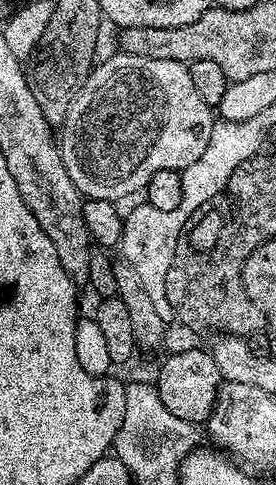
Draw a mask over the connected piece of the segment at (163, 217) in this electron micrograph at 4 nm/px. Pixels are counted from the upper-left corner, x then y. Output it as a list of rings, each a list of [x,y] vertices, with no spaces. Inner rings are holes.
[[[146,203],[135,205],[126,210],[123,218],[123,238],[118,248],[123,249],[122,260],[127,261],[141,275],[141,284],[149,291],[149,299],[160,303],[166,302],[165,275],[169,275],[169,263],[173,263],[173,255],[177,247],[177,239],[185,227],[187,217],[183,209],[177,211],[157,211],[157,207]]]

